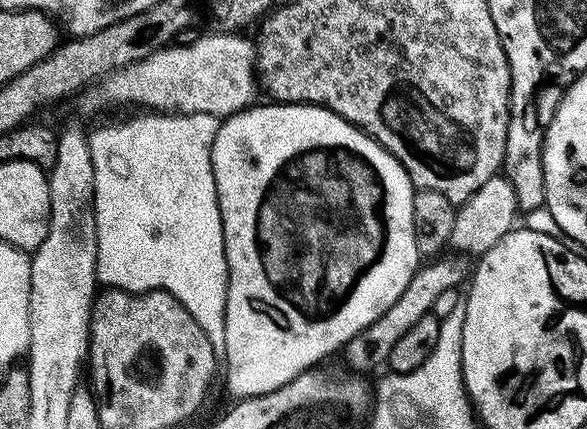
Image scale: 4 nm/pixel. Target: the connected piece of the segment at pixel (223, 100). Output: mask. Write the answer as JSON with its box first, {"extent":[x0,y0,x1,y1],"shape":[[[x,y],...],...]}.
{"extent":[76,35,256,118],"shape":[[[219,35],[215,40],[216,46],[206,45],[201,52],[200,60],[194,64],[190,62],[192,52],[188,48],[176,48],[169,46],[165,49],[147,56],[146,59],[138,60],[126,68],[120,69],[119,72],[109,75],[103,81],[104,88],[100,84],[89,85],[83,92],[79,93],[76,98],[78,110],[80,113],[90,116],[98,113],[104,108],[108,108],[119,100],[125,100],[128,104],[144,104],[150,110],[160,112],[170,112],[175,110],[177,113],[188,115],[190,113],[206,113],[208,115],[220,115],[227,118],[236,112],[244,111],[249,107],[248,100],[248,81],[252,82],[254,78],[254,67],[256,62],[256,46],[249,38],[238,38],[231,35]]]}

